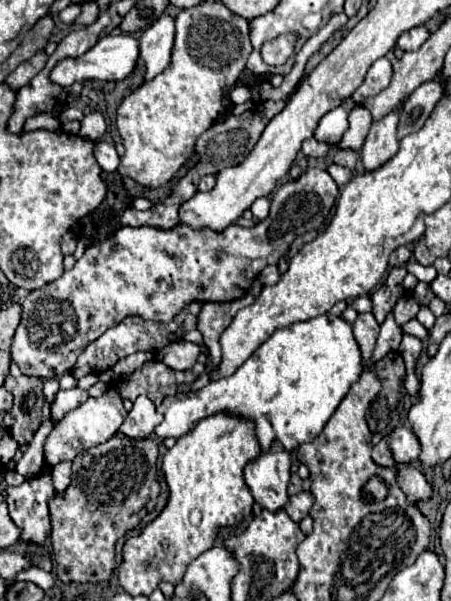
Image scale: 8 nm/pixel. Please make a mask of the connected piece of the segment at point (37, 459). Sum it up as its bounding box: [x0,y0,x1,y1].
[16,418,52,478]

